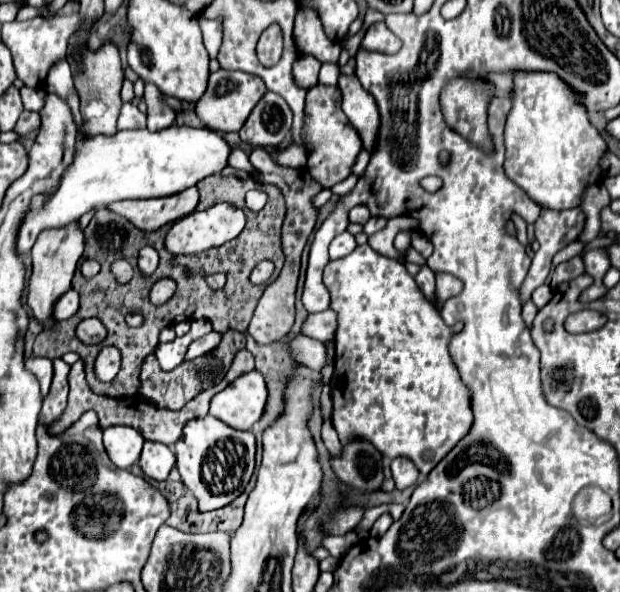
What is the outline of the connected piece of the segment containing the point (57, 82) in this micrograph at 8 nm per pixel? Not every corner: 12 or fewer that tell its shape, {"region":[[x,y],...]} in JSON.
{"region":[[66,58],[52,64],[46,92],[68,98],[76,124],[82,116]]}

